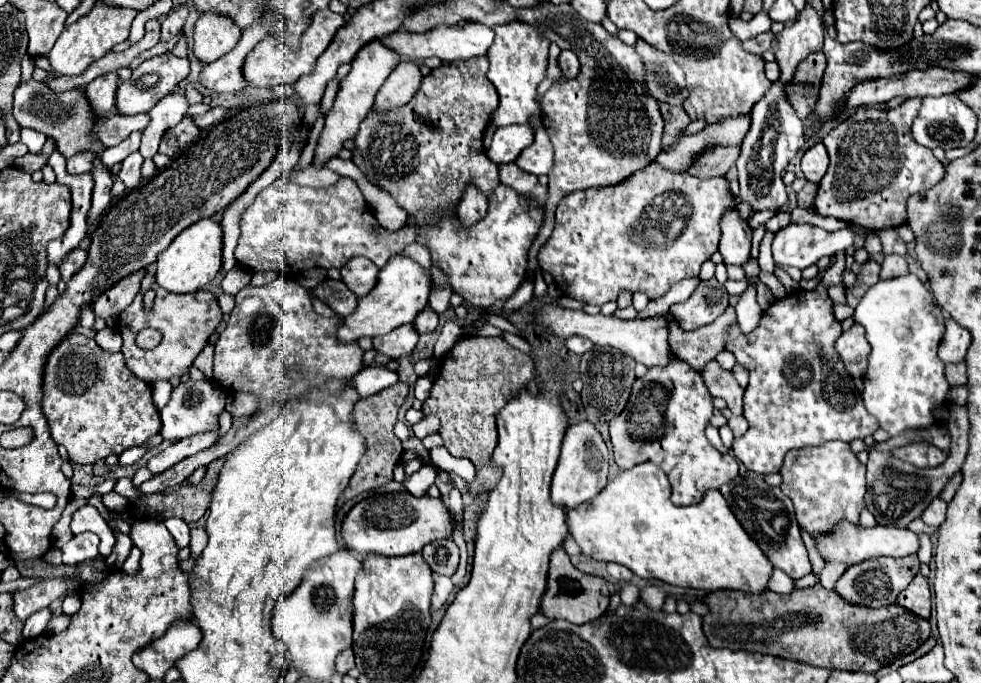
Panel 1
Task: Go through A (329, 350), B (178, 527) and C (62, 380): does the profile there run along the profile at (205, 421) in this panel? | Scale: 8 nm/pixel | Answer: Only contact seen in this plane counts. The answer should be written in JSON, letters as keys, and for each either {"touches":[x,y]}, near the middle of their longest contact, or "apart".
{"A":{"touches":[220,385]},"B":"apart","C":{"touches":[160,421]}}

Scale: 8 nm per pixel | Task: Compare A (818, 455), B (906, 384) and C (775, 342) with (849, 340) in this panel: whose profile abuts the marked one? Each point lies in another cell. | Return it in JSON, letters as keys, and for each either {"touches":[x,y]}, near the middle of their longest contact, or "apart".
{"A":"apart","B":{"touches":[869,345]},"C":{"touches":[840,356]}}

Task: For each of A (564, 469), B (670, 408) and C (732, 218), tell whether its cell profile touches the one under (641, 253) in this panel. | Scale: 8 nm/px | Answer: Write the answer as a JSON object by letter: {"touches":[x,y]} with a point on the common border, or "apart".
{"A":"apart","B":"apart","C":{"touches":[719,224]}}

